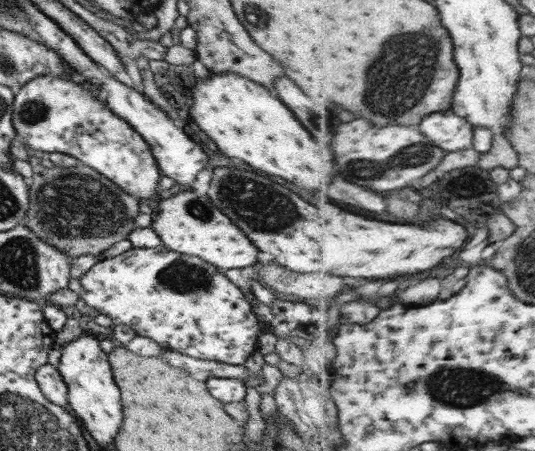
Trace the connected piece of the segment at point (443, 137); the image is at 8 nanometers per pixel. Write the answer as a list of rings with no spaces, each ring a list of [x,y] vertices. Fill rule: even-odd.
[[[454,109],[432,113],[423,120],[419,127],[422,129],[423,134],[431,138],[432,145],[437,144],[437,146],[448,152],[475,147],[476,126],[467,118],[461,117]]]

